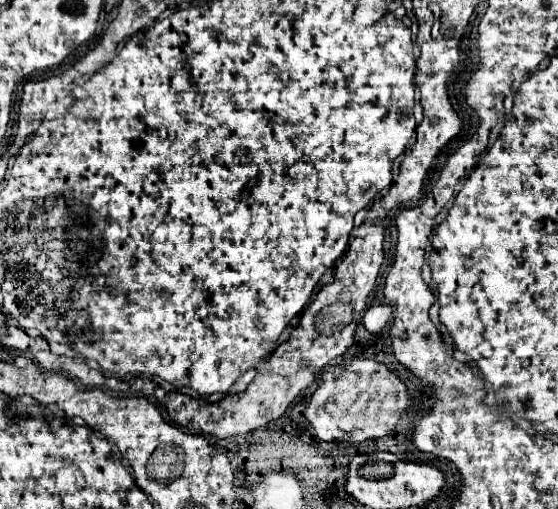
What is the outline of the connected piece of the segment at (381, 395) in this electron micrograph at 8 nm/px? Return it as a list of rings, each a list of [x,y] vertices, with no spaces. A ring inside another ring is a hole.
[[[355,359],[333,367],[323,375],[321,387],[311,395],[305,417],[323,441],[343,441],[359,445],[367,439],[381,439],[395,429],[399,417],[413,403],[407,385],[383,363]]]

